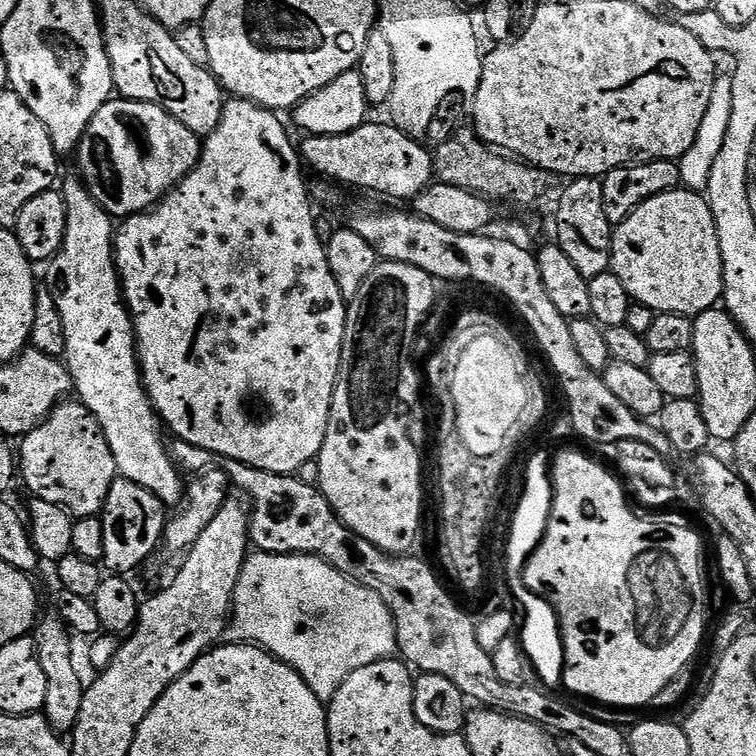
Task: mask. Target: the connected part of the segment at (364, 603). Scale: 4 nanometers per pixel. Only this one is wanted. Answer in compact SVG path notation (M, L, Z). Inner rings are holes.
M259 550L253 551L242 566L222 640L225 644L255 644L278 657L325 702L338 694L342 682L346 682L354 670L362 670L362 666L370 666L379 660L393 659L398 652L394 618L373 588L346 578L318 556L279 556Z

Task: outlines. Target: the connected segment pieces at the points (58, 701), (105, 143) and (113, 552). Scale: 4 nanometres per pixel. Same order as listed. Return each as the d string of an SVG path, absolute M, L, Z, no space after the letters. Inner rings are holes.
M46 611L39 617L34 629L36 649L42 662L42 670L46 670L46 702L42 715L50 722L55 732L71 733L76 727L78 716L82 714L82 700L84 698L85 681L80 681L80 672L76 669L76 656L72 653L73 633L70 631L59 611Z
M113 98L104 103L98 114L94 114L74 159L80 163L80 172L84 175L82 183L89 194L108 211L109 216L127 218L155 208L167 193L182 183L196 169L201 147L201 137L182 126L182 122L165 108L141 100Z
M121 476L111 484L100 517L103 522L102 564L112 574L132 574L135 568L142 567L151 558L152 551L161 547L164 525L170 519L166 505L157 496Z

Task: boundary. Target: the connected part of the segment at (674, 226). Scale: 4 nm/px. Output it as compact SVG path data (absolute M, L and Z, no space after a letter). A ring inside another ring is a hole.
M677 190L642 202L642 206L638 206L630 218L615 225L610 270L622 282L622 286L626 286L635 303L652 308L656 314L673 312L695 318L708 308L717 307L724 294L724 259L716 219L707 199L698 192Z

